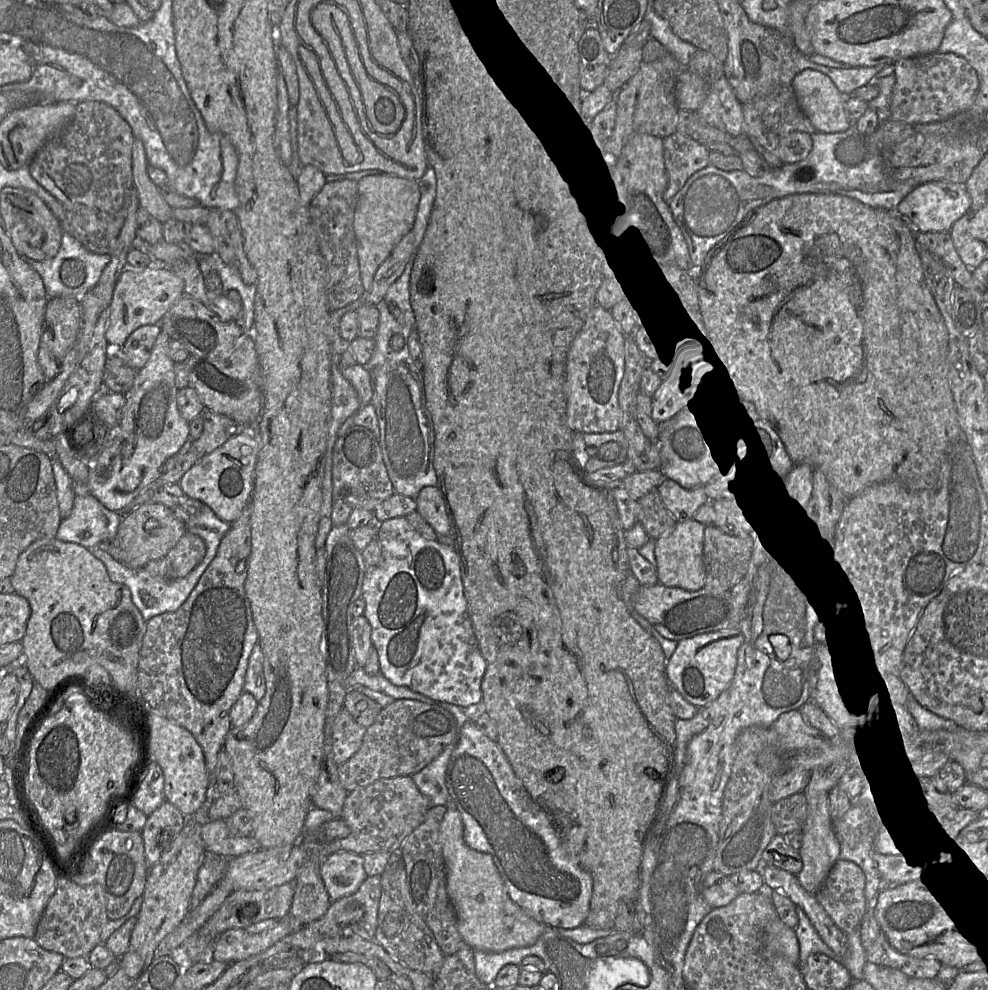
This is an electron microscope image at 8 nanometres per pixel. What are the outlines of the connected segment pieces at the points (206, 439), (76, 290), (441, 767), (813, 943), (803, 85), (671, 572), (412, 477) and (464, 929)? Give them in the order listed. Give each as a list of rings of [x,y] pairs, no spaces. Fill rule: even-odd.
[[[205,408],[202,412],[202,416],[202,434],[198,439],[193,441],[191,448],[191,450],[201,455],[213,452],[232,436],[241,434],[244,431],[244,427],[246,427],[210,409]]]
[[[65,237],[64,241],[61,241],[58,253],[51,259],[44,261],[28,260],[32,269],[41,276],[49,298],[73,297],[76,300],[81,300],[96,286],[103,270],[110,261],[108,256],[96,256],[74,237]]]
[[[455,743],[445,750],[429,765],[411,777],[419,791],[428,798],[431,807],[445,806],[450,799],[446,787],[446,771]]]
[[[797,906],[798,924],[795,927],[796,936],[799,943],[799,966],[806,965],[807,959],[811,954],[822,953],[837,961],[841,961],[837,955],[821,939],[804,910]]]
[[[804,70],[796,74],[792,87],[800,108],[817,131],[840,133],[853,126],[844,108],[846,97],[827,75]]]
[[[698,520],[679,521],[664,536],[656,539],[655,556],[659,583],[697,591],[707,584],[707,569],[704,562],[704,540],[706,525]]]
[[[413,260],[376,305],[379,319],[374,336],[375,349],[364,367],[371,376],[373,395],[370,404],[376,412],[378,444],[388,476],[395,493],[415,499],[423,487],[437,486],[437,476],[433,466],[435,434],[432,419],[424,407],[421,369],[413,363],[407,346],[408,336],[415,329],[415,316],[410,303],[412,266]],[[388,305],[400,309],[403,323],[394,318]]]
[[[457,809],[446,811],[439,829],[439,841],[446,865],[447,894],[454,906],[463,941],[473,950],[485,952],[503,952],[533,945],[546,925],[529,916],[509,897],[492,857],[466,845]]]

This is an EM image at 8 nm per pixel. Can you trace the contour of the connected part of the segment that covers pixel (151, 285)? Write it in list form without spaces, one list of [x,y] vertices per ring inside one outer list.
[[[154,264],[143,270],[127,268],[116,283],[109,307],[106,340],[112,347],[112,354],[116,354],[130,334],[139,327],[160,324],[164,315],[183,295],[185,295],[183,279],[161,264]]]

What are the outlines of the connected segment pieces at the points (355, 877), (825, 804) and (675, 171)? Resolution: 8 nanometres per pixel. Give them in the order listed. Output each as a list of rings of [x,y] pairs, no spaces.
[[[351,851],[323,859],[320,873],[332,902],[354,894],[367,879],[363,855]]]
[[[816,768],[812,771],[811,781],[803,791],[806,793],[808,801],[808,816],[802,828],[805,837],[802,846],[799,848],[799,852],[803,867],[797,874],[797,879],[807,892],[814,895],[821,889],[832,867],[840,858],[842,847],[833,828],[829,792],[824,790],[824,769]]]
[[[680,132],[663,138],[663,158],[667,173],[663,199],[667,204],[694,173],[709,165],[709,153],[705,145]]]

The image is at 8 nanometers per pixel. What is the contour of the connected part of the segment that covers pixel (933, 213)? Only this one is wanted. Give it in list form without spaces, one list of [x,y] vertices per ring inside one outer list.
[[[928,182],[917,186],[897,206],[896,212],[906,219],[916,233],[948,232],[955,221],[971,206],[971,197],[964,183]]]

